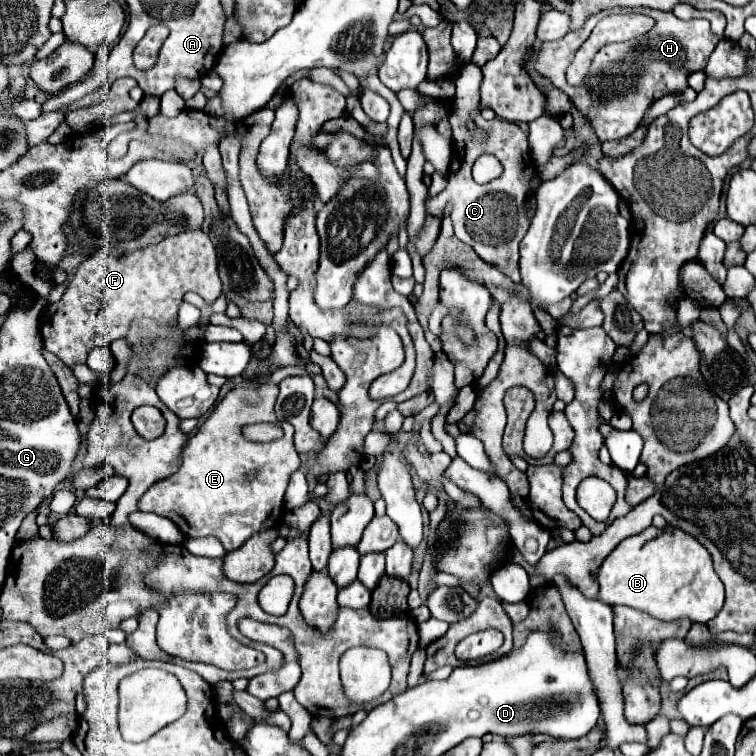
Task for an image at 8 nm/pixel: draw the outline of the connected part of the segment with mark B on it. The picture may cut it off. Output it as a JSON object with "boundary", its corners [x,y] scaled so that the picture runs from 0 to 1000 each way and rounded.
{"boundary":[[[865,696],[854,698],[852,704],[828,712],[810,733],[796,743],[788,762],[794,772],[791,794],[804,802],[833,802],[849,810],[862,812],[873,820],[894,820],[894,817],[913,817],[915,823],[939,823],[958,799],[958,772],[942,751],[942,741],[937,728],[918,714],[918,709],[902,704],[899,698],[878,698],[870,701]]]}

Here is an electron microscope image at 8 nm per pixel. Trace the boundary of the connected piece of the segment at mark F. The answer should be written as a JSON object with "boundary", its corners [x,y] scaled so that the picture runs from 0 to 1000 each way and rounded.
{"boundary":[[[267,304],[220,312],[209,323],[198,323],[193,328],[172,333],[169,339],[148,339],[146,331],[138,328],[103,352],[103,360],[98,370],[90,376],[77,405],[69,402],[61,407],[58,423],[53,429],[58,460],[74,468],[87,484],[103,479],[111,481],[116,463],[122,463],[124,458],[146,458],[146,452],[164,447],[172,423],[177,421],[198,418],[204,423],[230,423],[235,418],[235,405],[241,399],[241,392],[251,384],[262,386],[275,399],[275,405],[280,405],[286,394],[294,389],[291,368],[286,360],[286,331],[275,310],[270,310]]]}

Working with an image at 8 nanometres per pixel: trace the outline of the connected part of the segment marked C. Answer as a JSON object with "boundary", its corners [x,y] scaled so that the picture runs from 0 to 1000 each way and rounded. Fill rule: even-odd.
{"boundary":[[[619,82],[606,103],[603,111],[603,127],[601,127],[601,153],[595,156],[598,175],[601,175],[601,198],[603,206],[593,225],[593,246],[574,262],[566,265],[566,270],[598,270],[595,288],[601,294],[603,312],[622,323],[630,336],[643,344],[646,349],[653,349],[661,360],[667,360],[677,373],[688,373],[688,352],[685,352],[685,323],[693,315],[701,294],[693,286],[693,270],[698,262],[698,243],[709,228],[709,217],[698,198],[698,180],[690,175],[680,161],[669,161],[664,156],[655,155],[651,161],[643,159],[632,148],[635,134],[635,108],[638,95],[630,85]],[[624,156],[630,169],[640,175],[643,180],[627,180],[616,172],[616,159]],[[635,204],[653,204],[667,228],[661,235],[646,241],[646,243],[630,243],[624,238],[624,217]]]}

